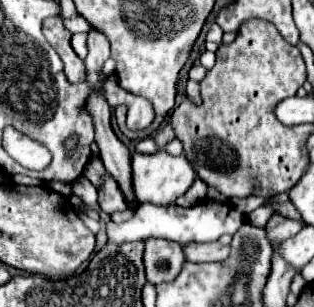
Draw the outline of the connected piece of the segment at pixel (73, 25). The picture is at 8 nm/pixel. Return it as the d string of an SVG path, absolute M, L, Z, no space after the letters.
M75 17L75 19L67 19L63 21L65 27L73 33L79 33L79 31L91 31L91 25L87 21L83 21L83 17Z

